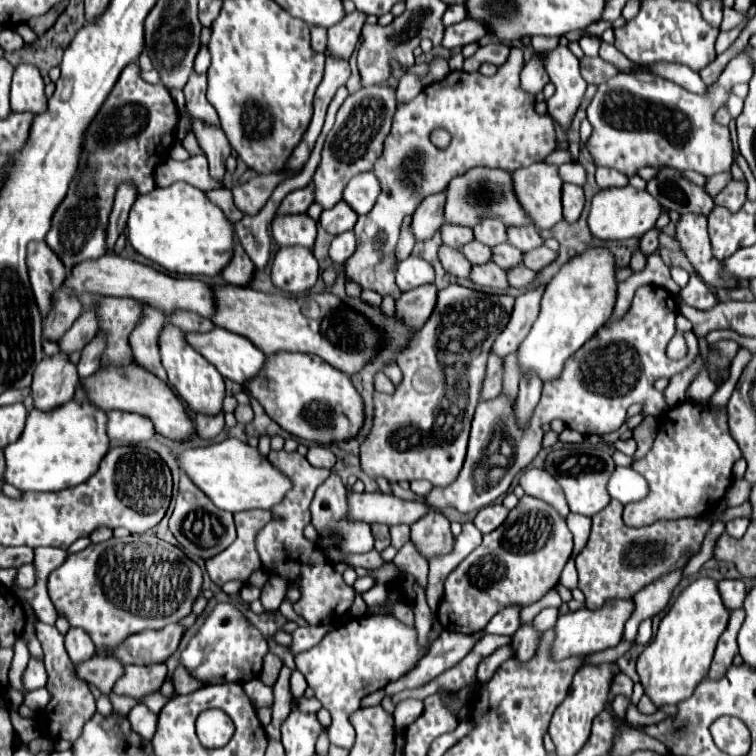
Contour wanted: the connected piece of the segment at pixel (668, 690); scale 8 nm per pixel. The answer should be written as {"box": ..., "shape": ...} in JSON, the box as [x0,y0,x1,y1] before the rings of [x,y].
{"box":[636,577,730,707],"shape":[[[698,577],[684,591],[680,591],[678,599],[660,621],[658,633],[642,651],[636,665],[644,693],[656,707],[676,705],[694,693],[694,687],[708,675],[716,641],[724,633],[728,619],[730,611],[724,607],[718,583],[712,577]]]}

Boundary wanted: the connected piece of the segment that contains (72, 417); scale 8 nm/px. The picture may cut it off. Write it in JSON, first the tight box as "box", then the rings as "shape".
{"box":[4,401,108,493],"shape":[[[68,401],[68,405],[54,409],[54,413],[36,413],[36,409],[30,411],[20,439],[4,449],[4,481],[22,493],[62,491],[66,487],[84,483],[96,473],[102,457],[108,451],[108,435],[104,425],[106,417],[100,423],[100,411],[96,411],[96,407],[90,403]]]}

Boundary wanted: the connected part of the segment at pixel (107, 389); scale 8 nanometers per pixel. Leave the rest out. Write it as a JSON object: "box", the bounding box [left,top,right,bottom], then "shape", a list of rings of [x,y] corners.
{"box":[82,363,196,441],"shape":[[[136,363],[128,367],[110,367],[108,371],[98,371],[92,377],[84,379],[82,385],[86,387],[86,393],[90,393],[88,399],[102,411],[118,409],[118,411],[140,413],[144,417],[150,417],[156,433],[160,433],[162,437],[174,439],[174,441],[188,441],[192,435],[196,435],[196,425],[186,413],[176,393],[152,373],[140,369],[140,365]]]}

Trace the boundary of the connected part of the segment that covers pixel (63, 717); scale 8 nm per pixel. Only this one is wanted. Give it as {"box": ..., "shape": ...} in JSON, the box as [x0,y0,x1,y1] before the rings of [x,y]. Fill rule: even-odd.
{"box":[36,621,96,741],"shape":[[[42,621],[36,623],[36,635],[42,643],[44,649],[44,665],[46,665],[46,673],[48,673],[48,683],[46,689],[52,695],[52,701],[48,703],[48,707],[40,713],[42,717],[38,717],[38,731],[42,737],[50,739],[50,741],[58,741],[58,739],[68,739],[68,741],[76,741],[82,733],[82,727],[86,725],[86,721],[90,721],[96,713],[96,705],[94,705],[94,695],[90,693],[86,681],[80,681],[76,677],[72,677],[72,661],[64,649],[64,635],[54,627],[54,625],[46,625]]]}

